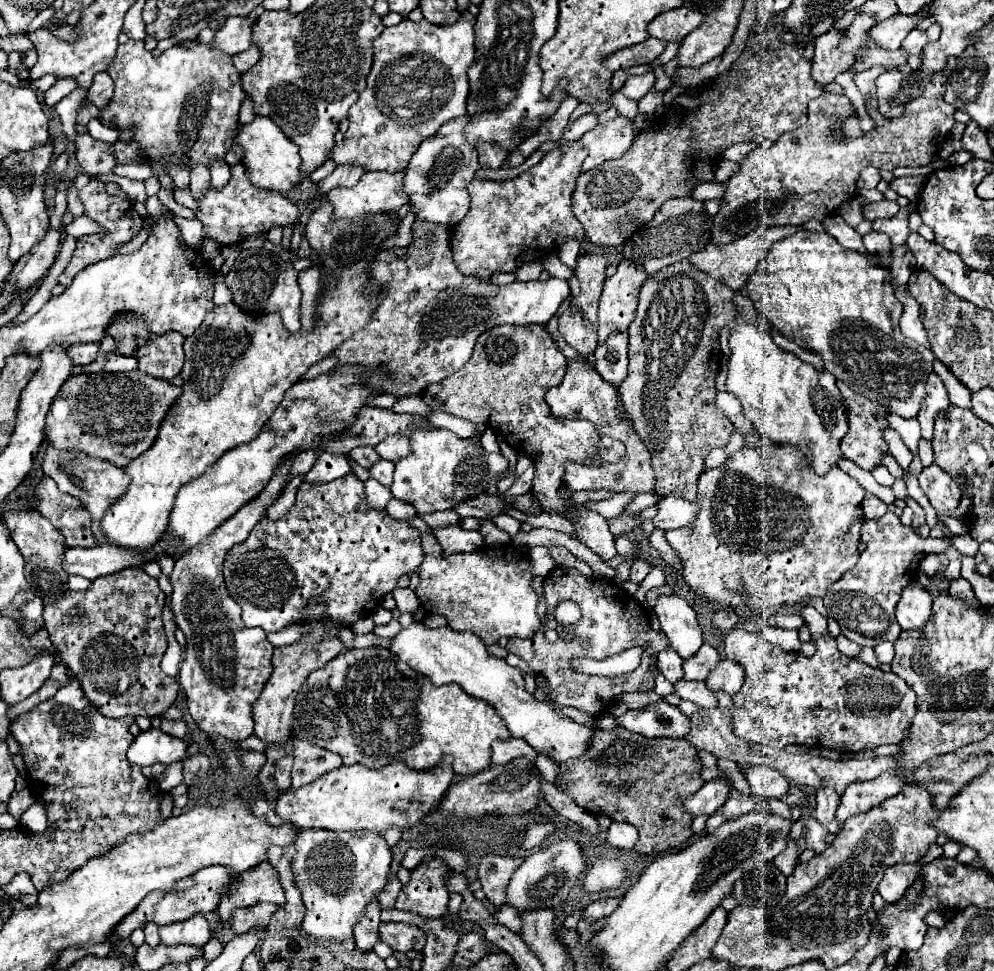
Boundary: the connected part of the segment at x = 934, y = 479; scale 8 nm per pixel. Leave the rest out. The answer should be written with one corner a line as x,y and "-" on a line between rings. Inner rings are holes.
938,465
924,467
918,475
920,487
936,511
954,511
960,505
962,491
952,475

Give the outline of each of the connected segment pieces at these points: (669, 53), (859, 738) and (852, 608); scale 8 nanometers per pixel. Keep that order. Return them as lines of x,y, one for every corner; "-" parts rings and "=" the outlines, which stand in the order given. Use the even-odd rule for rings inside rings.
674,41
667,42
667,46
664,53
662,53
662,55
660,55
658,59
655,59
650,64
652,67
652,70
654,68
654,65
658,65
658,63
660,63
660,65
665,65
666,63
668,63
668,61
672,60
676,56
680,48
680,45
681,45
681,42
674,42
=
806,607
801,614
810,628
810,641
816,643
816,655
806,659
802,653
786,653
776,645
762,639
760,633
748,633
742,627
734,627
724,639
724,653
744,667
744,685
734,699
734,733
750,743
762,743
774,749
784,749
790,743
806,745
812,749
836,749
844,753
856,753
862,749
874,749
880,745
902,743
908,739
908,727
916,713
916,693
898,675
872,669
862,661
850,659
836,649
834,637
828,633
826,619
814,609
=
888,511
880,519
864,519
862,543
866,543
868,549
862,553
858,565
852,571
848,571
838,583
834,583
832,591
828,591
828,595
824,597
828,615
840,625
842,635
862,647
876,647
882,641
898,639
902,629
896,623
894,609
902,589
912,579
912,565
916,565
918,555
920,559
922,555
934,551
942,555
948,549
948,545
956,547
962,555
974,557
978,553
978,543
970,535
952,537
950,543
946,539
924,539
914,529
904,527
892,511

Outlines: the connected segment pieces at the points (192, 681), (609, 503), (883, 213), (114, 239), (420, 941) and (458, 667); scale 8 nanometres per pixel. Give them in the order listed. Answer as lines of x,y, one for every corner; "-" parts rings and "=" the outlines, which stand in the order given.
286,459
286,463
276,471
262,495
246,503
236,515
232,515
232,519
212,531
212,535
204,543
200,543
196,551
180,557
170,575
174,589
172,611
176,615
178,629
186,635
186,649
178,681
182,691
186,693
190,715
204,733
216,733
236,743
252,735
252,697
260,695
264,683
272,673
270,659
274,647
260,627
250,629
242,623
240,607
228,595
222,577
222,565
226,553
248,537
268,505
278,499
278,491
288,477
290,463
292,459
=
618,493
618,495
610,497
610,499
604,499
604,501
586,501
584,507
590,509
590,511
600,513
606,519
612,519
612,517
616,517
616,515
622,513
624,505
628,501
632,501
632,497
634,497
632,493
=
878,201
878,203
868,203
862,207
862,215
866,221
874,221
874,219
886,219
886,217
892,217
896,215
898,211
898,203
896,201
=
92,179
80,191
78,197
80,197
80,201
84,205
84,215
90,217
94,223
98,223
104,233
92,233
88,237
80,237
78,239
76,251
72,255
72,261
66,265
66,271
64,271
68,275
68,281
72,281
84,267
88,267
88,265
92,265
96,261
102,261
106,257
112,257
120,245
126,245
142,229
142,217
134,209
130,209
132,201
122,191
118,191
116,195
108,195
106,185
100,183
100,181
96,181
96,179
=
380,923
378,931
380,939
394,947
394,951
422,951
424,947
424,931
406,923
=
412,623
408,629
402,629
390,643
390,651
396,653
404,663
408,663
416,673
428,677
434,685
446,685
446,683
458,683
468,695
484,699
496,707
496,713
506,721
506,727
512,737
524,739
530,747
534,747
540,755
548,755
554,759
554,763
564,763
568,759
578,759
584,755
584,751
592,743
594,727
576,723
574,719
562,715
560,711
554,709
552,703
548,701
536,701
534,693
528,693
524,687
524,677
518,667
510,667
504,659
496,659
486,651
486,645
472,633
456,633
450,627
440,627
440,629
428,629
422,623

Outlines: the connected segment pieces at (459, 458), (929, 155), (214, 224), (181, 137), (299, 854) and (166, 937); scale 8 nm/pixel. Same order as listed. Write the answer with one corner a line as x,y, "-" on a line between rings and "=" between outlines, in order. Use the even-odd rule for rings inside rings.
414,429
410,435
412,453
408,457
402,457
396,463
394,471
394,483
392,493
396,499
402,499
424,513
436,513
436,511
448,511
454,509
456,503
464,499
472,499
476,495
482,495
488,491
492,479
506,471
508,459
500,453
488,453
482,449
480,439
460,439
448,429
430,429
420,431
-
418,491
444,491
444,493
418,493
=
950,57
946,61
946,67
932,75
928,83
924,83
924,91
916,99
908,99
904,103
904,115
898,119
890,119
884,125
876,125
864,133
858,139
846,137
840,141
834,131
838,125
844,123
846,117
856,113
852,101
846,95
832,95
832,93
822,93
818,99
814,99
808,105
808,121
804,127
798,127
796,131
784,133
770,149
754,149
742,163
740,171
728,181
728,189
724,193
724,205
720,207
720,213
714,217
712,225
712,241
714,243
730,243
738,237
744,237
748,231
754,227
784,227
784,225
802,225
810,219
822,221
826,215
832,215
846,199
852,199
856,195
856,179
860,169
866,165
872,167
884,167
884,169
894,169
900,165
910,165
910,167
924,167
930,165
934,155
938,153
938,147
944,143
944,139
950,135
954,127
954,107
944,101
946,93
946,81
950,73
956,67
956,57
=
244,163
230,167
230,173
232,177
228,185
224,185
222,189
208,187
206,195
198,201
196,219
204,225
204,239
214,239
220,245
232,245
248,235
266,233
276,225
286,227
298,221
298,207
284,195
256,189
248,179
248,169
244,167
=
126,41
118,45
116,59
112,61
108,75
112,77
116,91
106,107
102,107
102,119
116,123
120,139
112,145
118,163
138,163
140,155
150,155
148,163
154,167
154,175
166,171
166,163
184,163
200,161
204,165
210,159
222,159
224,153
232,147
228,131
238,123
238,109
244,101
244,89
240,83
240,73
232,65
232,57
212,51
212,47
194,41
194,47
176,45
164,51
160,57
154,57
144,49
144,41
=
302,829
296,837
296,855
292,857
292,873
302,901
306,905
304,931
312,937
340,941
352,935
352,927
364,907
376,899
386,885
390,871
390,847
380,833
374,831
326,831
=
194,915
188,921
182,923
170,923
160,927
160,943
168,945
178,945
178,943
188,943
188,945
206,945
210,939
210,923
204,915

